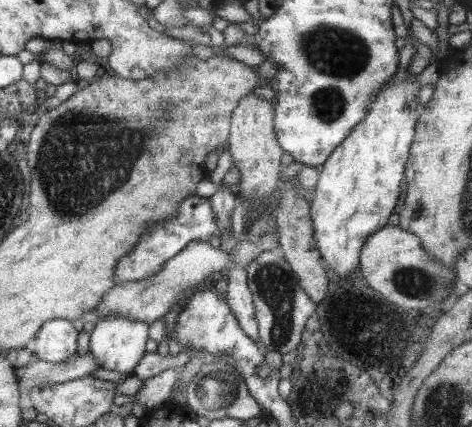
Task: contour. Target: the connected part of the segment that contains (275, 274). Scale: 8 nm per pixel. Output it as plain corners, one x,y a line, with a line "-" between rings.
265,251
251,259
246,267
247,283
251,290
258,322
258,335
268,350
283,356
298,350
308,319
316,312
316,304
301,289
299,279
285,258
273,251

